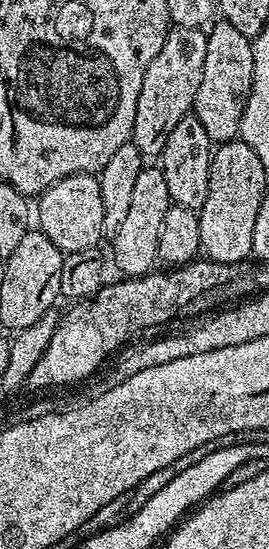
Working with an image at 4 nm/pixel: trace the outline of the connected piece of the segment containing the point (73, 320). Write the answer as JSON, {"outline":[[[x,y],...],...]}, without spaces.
{"outline":[[[196,258],[189,264],[173,269],[173,277],[149,272],[145,276],[103,285],[97,294],[73,303],[71,309],[59,317],[58,326],[44,352],[44,358],[36,362],[35,369],[26,379],[25,389],[38,392],[52,386],[72,384],[88,377],[96,366],[132,336],[168,321],[196,296],[207,295],[213,292],[216,286],[230,281],[237,271],[235,265]]]}

